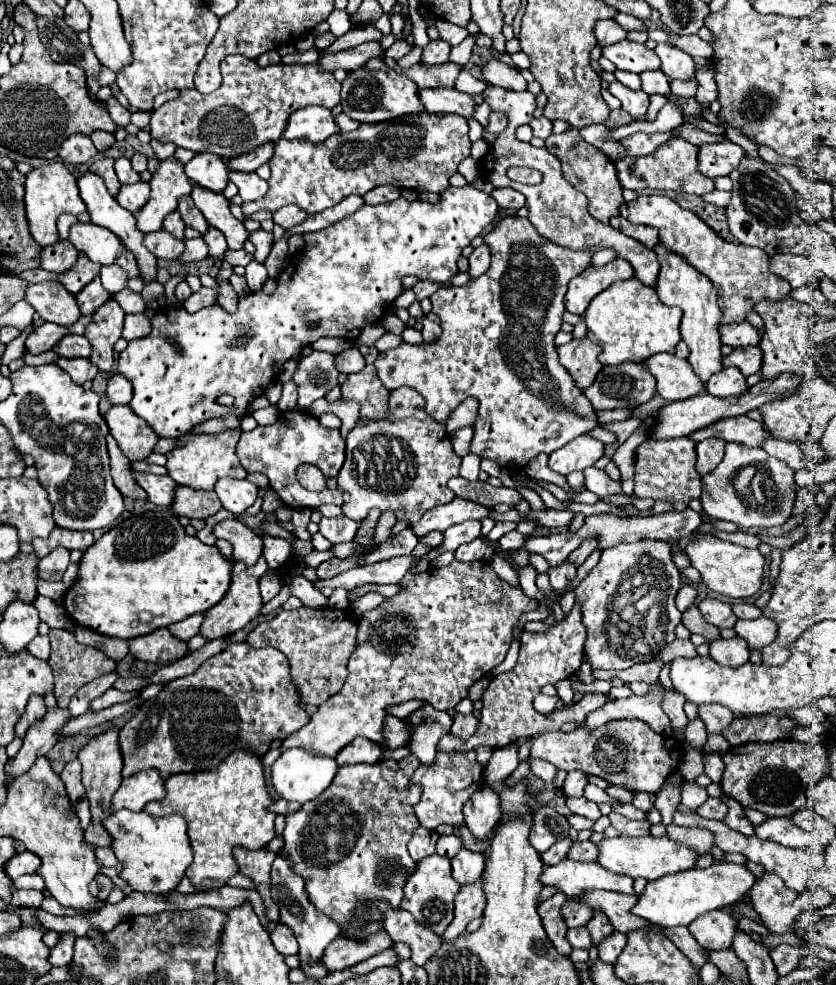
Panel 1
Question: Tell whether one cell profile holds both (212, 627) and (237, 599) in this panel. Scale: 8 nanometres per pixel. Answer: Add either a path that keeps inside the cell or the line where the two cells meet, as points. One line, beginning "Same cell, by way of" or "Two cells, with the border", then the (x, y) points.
Same cell, by way of (242, 606)

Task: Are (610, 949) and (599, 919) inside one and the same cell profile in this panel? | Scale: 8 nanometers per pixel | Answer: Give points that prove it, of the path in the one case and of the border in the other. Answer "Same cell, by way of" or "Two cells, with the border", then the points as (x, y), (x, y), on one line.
Two cells, with the border (597, 948), (598, 943), (602, 942), (607, 936), (610, 936), (615, 930)

